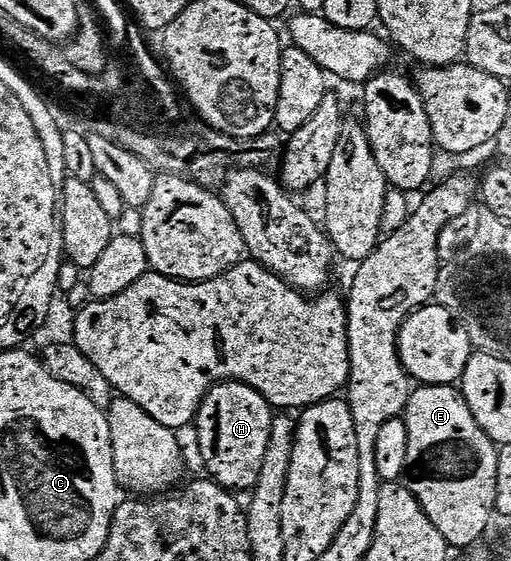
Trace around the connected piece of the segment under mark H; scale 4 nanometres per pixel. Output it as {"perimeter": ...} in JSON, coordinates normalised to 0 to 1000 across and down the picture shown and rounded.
{"perimeter":[[[431,681],[393,711],[380,750],[391,768],[395,816],[405,847],[458,877],[499,870],[511,848],[532,772],[536,729],[523,709],[487,684]]]}

